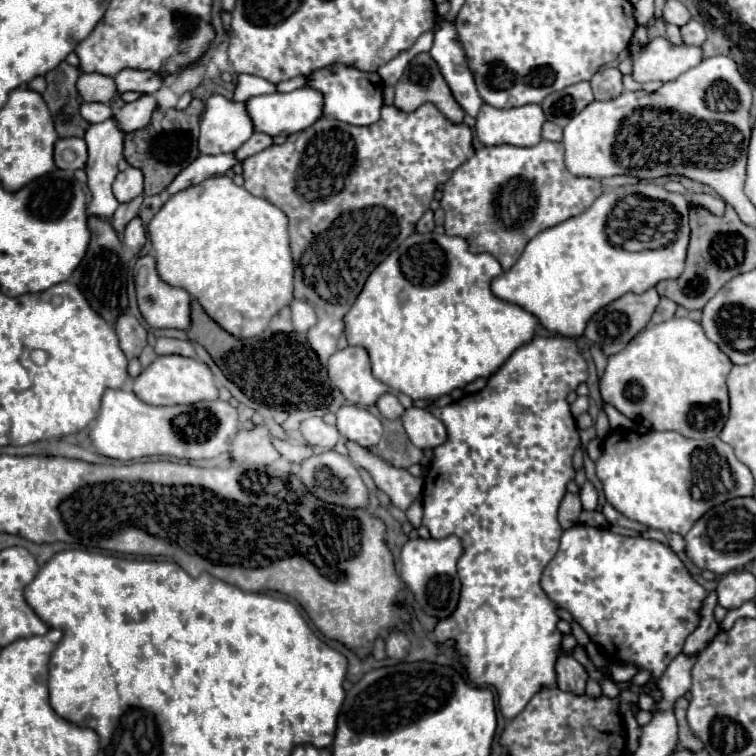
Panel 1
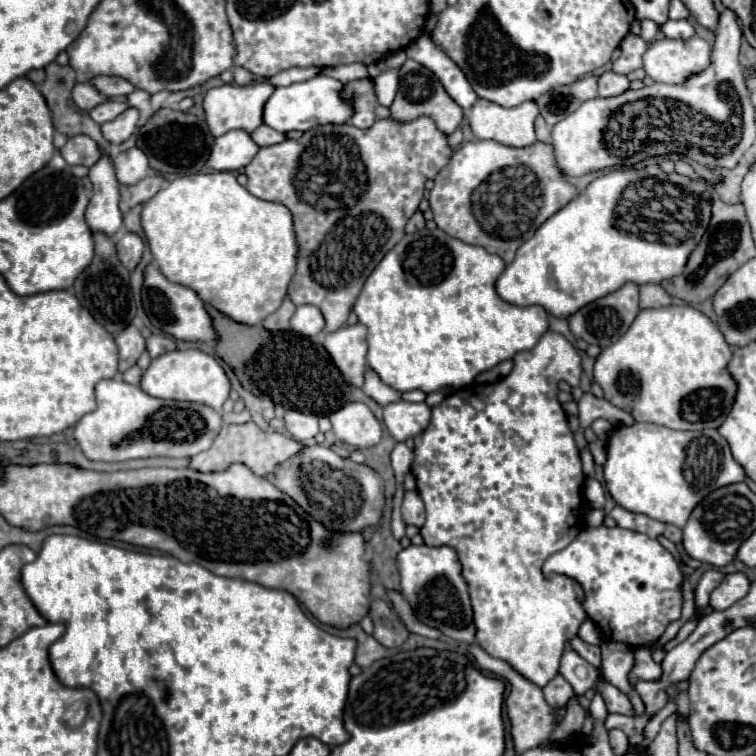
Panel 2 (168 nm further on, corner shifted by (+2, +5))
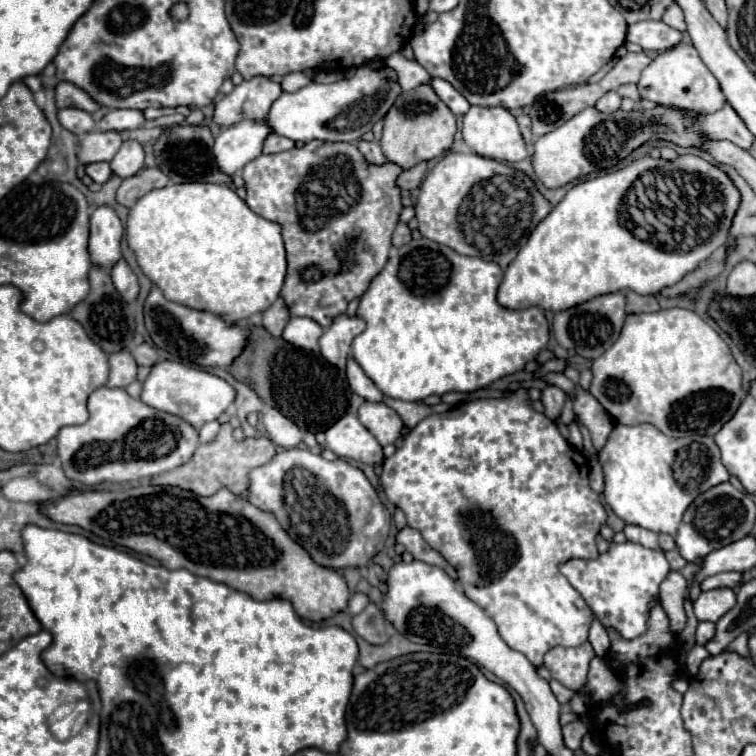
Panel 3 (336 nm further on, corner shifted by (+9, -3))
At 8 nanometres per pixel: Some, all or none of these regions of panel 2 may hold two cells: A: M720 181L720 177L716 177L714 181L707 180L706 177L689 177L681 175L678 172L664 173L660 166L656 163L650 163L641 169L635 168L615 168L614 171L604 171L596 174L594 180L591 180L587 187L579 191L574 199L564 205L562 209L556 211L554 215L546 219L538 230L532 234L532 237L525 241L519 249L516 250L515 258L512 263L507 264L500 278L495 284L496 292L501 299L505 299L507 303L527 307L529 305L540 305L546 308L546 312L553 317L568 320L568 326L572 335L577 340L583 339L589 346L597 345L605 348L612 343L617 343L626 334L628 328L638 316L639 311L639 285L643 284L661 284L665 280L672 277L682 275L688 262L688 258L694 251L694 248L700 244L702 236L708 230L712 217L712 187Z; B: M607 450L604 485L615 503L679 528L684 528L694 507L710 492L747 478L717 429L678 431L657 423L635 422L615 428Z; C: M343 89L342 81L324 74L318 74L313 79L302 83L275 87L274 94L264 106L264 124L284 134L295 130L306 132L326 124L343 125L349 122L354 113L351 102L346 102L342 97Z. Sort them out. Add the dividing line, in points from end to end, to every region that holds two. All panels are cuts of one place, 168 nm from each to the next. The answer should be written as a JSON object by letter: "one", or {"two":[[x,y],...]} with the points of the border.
{"A":{"two":[[638,285],[635,282],[626,282],[616,290],[592,300],[566,318]]},"B":"one","C":"one"}

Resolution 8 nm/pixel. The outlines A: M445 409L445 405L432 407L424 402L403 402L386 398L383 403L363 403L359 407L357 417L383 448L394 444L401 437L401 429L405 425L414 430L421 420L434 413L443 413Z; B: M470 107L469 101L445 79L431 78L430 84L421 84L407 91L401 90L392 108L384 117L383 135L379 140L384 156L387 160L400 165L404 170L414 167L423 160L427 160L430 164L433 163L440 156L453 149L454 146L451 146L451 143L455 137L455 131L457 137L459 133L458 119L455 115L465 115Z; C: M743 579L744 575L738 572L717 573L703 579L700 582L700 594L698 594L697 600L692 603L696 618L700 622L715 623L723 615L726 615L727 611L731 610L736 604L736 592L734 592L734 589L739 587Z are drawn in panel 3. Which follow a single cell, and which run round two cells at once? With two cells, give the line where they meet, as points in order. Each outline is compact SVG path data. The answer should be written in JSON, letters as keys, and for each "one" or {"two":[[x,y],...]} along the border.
{"A":{"two":[[384,401],[400,416],[405,424]]},"B":{"two":[[430,84],[434,93],[454,115]]},"C":{"two":[[734,588],[713,588],[700,592]]}}

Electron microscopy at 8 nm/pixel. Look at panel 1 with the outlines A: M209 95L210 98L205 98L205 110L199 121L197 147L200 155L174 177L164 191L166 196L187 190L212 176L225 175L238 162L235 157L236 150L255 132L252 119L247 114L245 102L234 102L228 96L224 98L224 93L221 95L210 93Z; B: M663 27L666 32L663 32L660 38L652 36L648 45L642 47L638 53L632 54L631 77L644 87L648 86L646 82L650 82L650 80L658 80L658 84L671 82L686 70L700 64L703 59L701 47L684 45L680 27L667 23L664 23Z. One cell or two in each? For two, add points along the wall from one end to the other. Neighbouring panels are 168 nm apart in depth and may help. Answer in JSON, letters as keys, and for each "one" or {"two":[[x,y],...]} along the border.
{"A":{"two":[[234,153],[217,154],[200,155]]},"B":{"two":[[662,35],[676,45],[685,45]]}}

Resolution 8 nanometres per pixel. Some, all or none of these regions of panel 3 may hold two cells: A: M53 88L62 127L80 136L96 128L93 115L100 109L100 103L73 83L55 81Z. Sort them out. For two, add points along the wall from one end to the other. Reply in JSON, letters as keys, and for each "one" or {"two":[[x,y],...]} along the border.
{"A":{"two":[[59,110],[64,106],[74,106],[93,114]]}}

